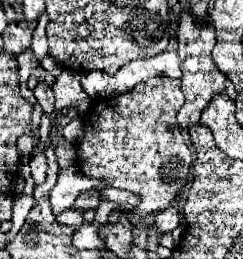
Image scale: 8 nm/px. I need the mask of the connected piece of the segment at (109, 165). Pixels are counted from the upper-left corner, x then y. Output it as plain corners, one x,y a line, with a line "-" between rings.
153,76
153,78
137,84
133,90
129,90
125,94
113,94
113,96
105,98
103,108
101,108
105,114
87,114
87,136
83,136
83,140
75,146
77,168
87,178
97,178
113,188
129,190
135,196
139,196
139,204
131,210
131,216
135,216
135,218
169,208
175,202
177,194
187,184
193,156
181,134
177,120
175,120
183,102
185,102
185,98
181,92
181,82
177,78

